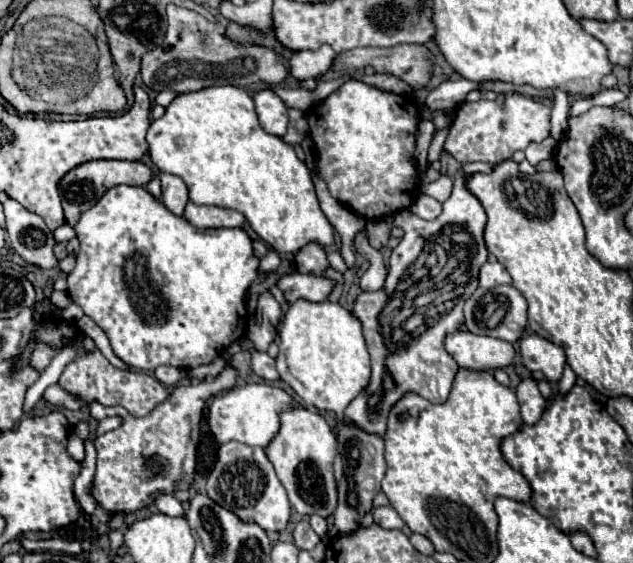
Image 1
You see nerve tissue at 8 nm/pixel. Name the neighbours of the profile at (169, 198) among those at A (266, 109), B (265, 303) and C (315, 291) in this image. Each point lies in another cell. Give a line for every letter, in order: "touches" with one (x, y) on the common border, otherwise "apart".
A: apart
B: apart
C: apart

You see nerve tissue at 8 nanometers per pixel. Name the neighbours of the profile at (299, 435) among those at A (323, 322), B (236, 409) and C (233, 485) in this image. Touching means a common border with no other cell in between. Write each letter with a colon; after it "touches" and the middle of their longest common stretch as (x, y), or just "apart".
A: touches (311, 408)
B: touches (280, 423)
C: touches (278, 479)

